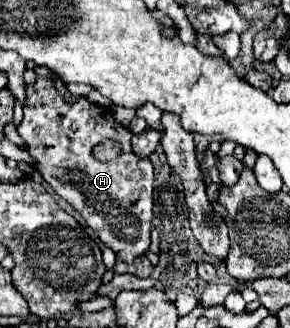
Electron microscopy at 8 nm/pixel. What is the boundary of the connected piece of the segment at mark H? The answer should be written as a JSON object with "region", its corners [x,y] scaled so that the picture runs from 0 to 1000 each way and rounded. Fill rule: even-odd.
{"region":[[[128,235],[107,259],[93,259],[93,308],[79,338],[86,351],[79,369],[59,381],[59,405],[86,430],[86,454],[100,460],[121,515],[141,527],[141,540],[183,570],[203,601],[217,601],[286,655],[293,680],[328,704],[341,735],[355,735],[397,765],[403,796],[459,802],[459,790],[500,777],[514,759],[514,704],[528,662],[528,503],[514,485],[472,485],[472,473],[452,460],[452,399],[397,369],[390,338],[376,326],[307,314],[293,296],[272,296],[266,308],[231,308],[162,235]],[[355,430],[410,436],[424,454],[417,485],[321,485],[321,454]]]}

